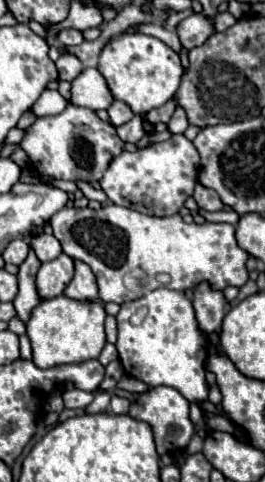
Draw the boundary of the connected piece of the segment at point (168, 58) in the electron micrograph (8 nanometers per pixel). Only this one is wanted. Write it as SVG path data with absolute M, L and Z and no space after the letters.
M124 33L112 41L108 41L98 57L98 71L102 73L102 77L108 83L108 89L112 91L114 99L124 101L126 105L130 105L130 109L138 115L146 115L150 109L156 109L160 105L164 105L166 101L170 101L174 97L174 93L180 87L180 79L182 79L182 65L180 65L180 57L178 53L174 53L166 43L162 43L156 37L144 35L144 33Z

